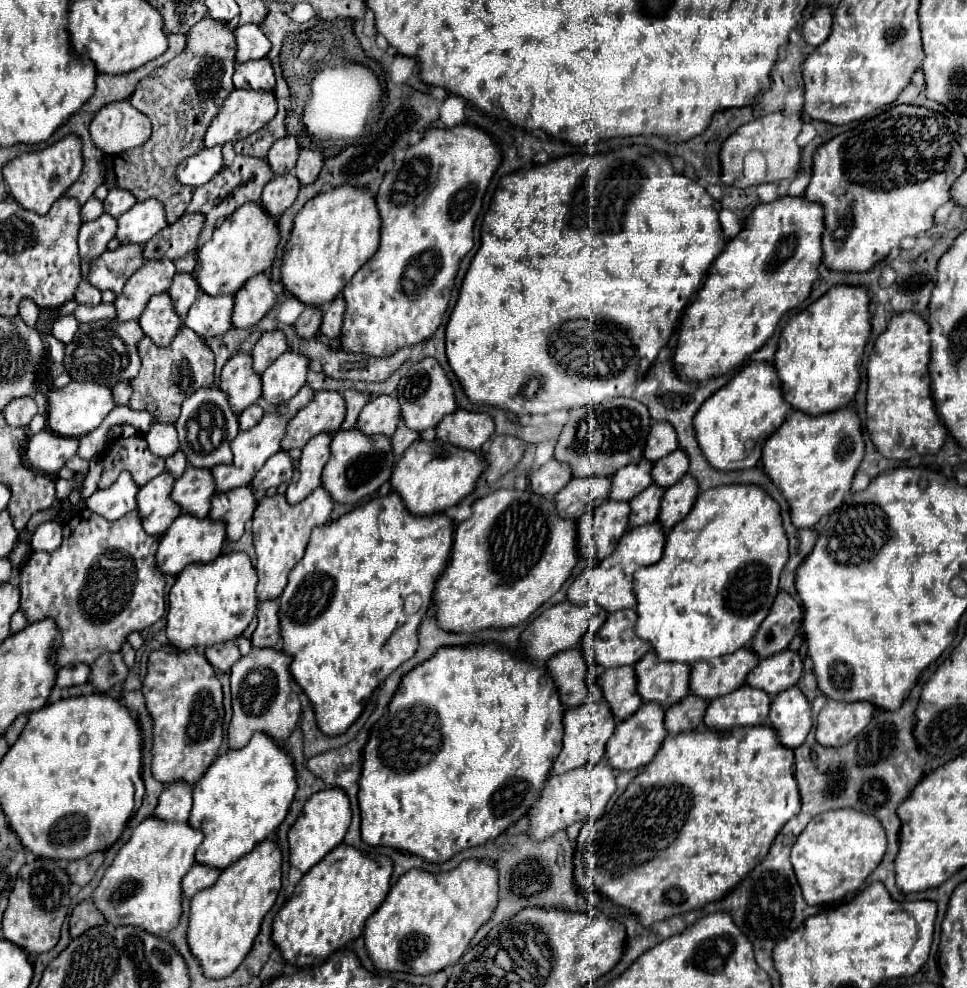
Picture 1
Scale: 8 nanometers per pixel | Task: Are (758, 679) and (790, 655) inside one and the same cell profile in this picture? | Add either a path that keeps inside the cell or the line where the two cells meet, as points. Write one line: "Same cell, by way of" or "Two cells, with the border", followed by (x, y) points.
Same cell, by way of (775, 666)

